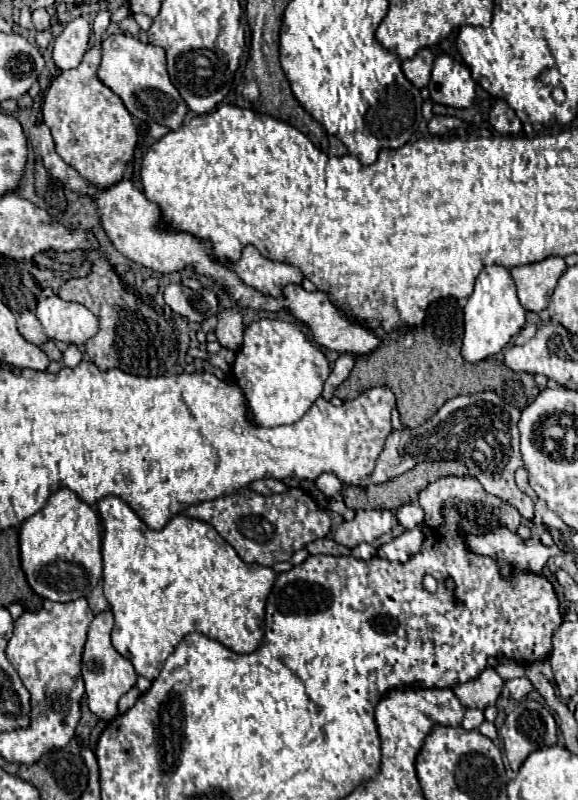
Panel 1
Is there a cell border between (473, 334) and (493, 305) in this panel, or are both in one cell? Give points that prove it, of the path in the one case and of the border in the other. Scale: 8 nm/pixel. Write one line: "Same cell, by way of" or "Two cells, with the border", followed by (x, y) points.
Same cell, by way of (489, 324)

